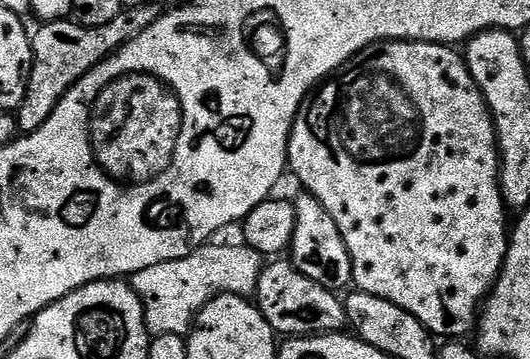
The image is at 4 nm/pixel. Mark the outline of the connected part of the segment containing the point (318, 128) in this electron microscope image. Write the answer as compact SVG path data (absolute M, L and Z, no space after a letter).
M406 39L374 43L372 47L363 49L342 70L320 84L316 94L299 109L289 138L287 164L288 170L294 171L298 181L305 186L304 190L317 198L323 209L335 219L350 254L356 290L383 297L399 305L399 309L407 309L407 313L419 320L430 335L446 335L444 338L449 341L474 334L479 323L479 312L501 275L511 238L511 223L505 220L507 208L501 196L501 157L493 115L471 77L469 66L458 52L456 55L453 51L456 50L452 46L443 43L409 43Z

